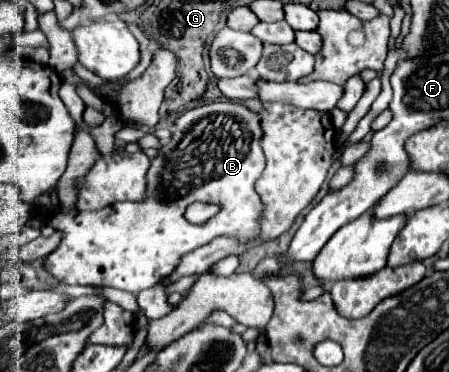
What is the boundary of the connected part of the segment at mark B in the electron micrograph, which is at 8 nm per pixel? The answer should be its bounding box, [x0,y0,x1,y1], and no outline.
[47,101,265,295]

